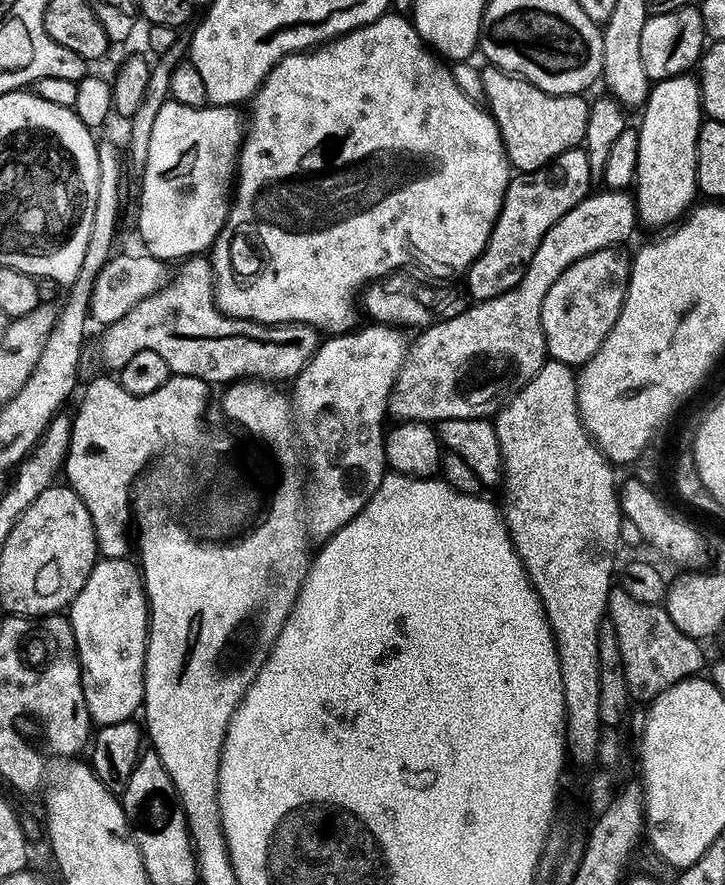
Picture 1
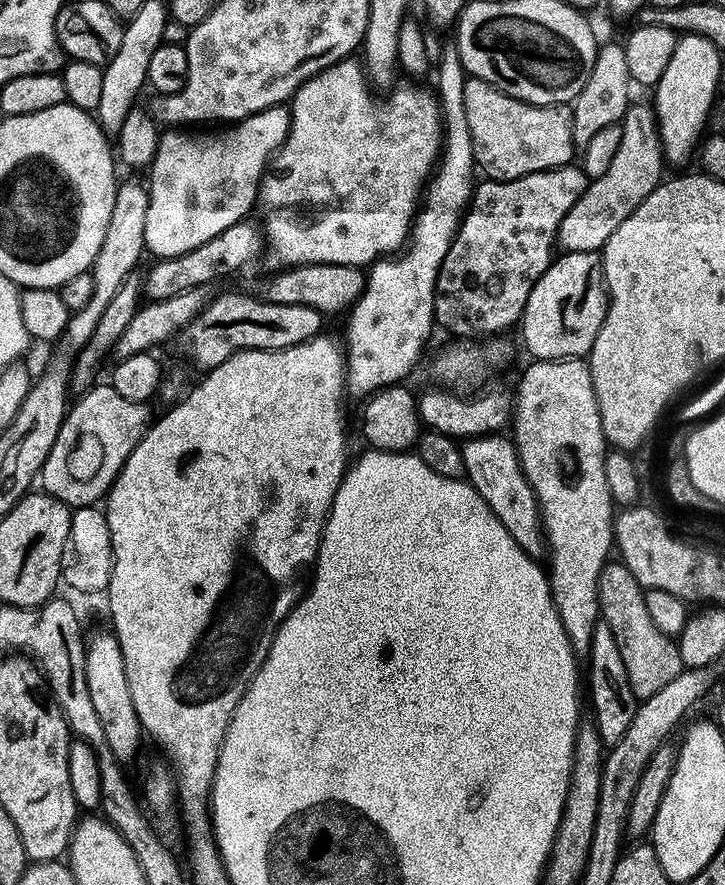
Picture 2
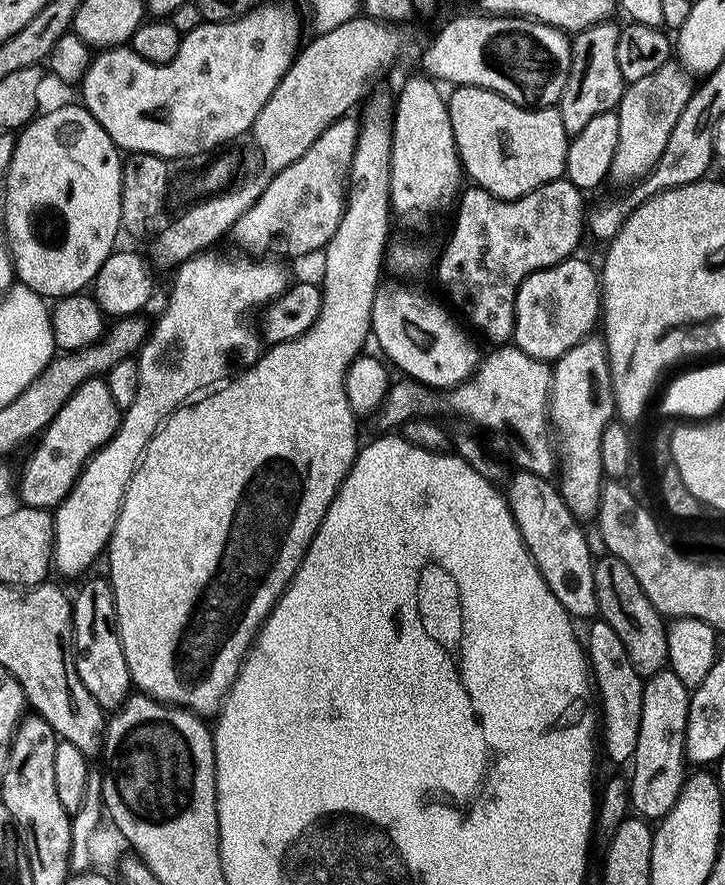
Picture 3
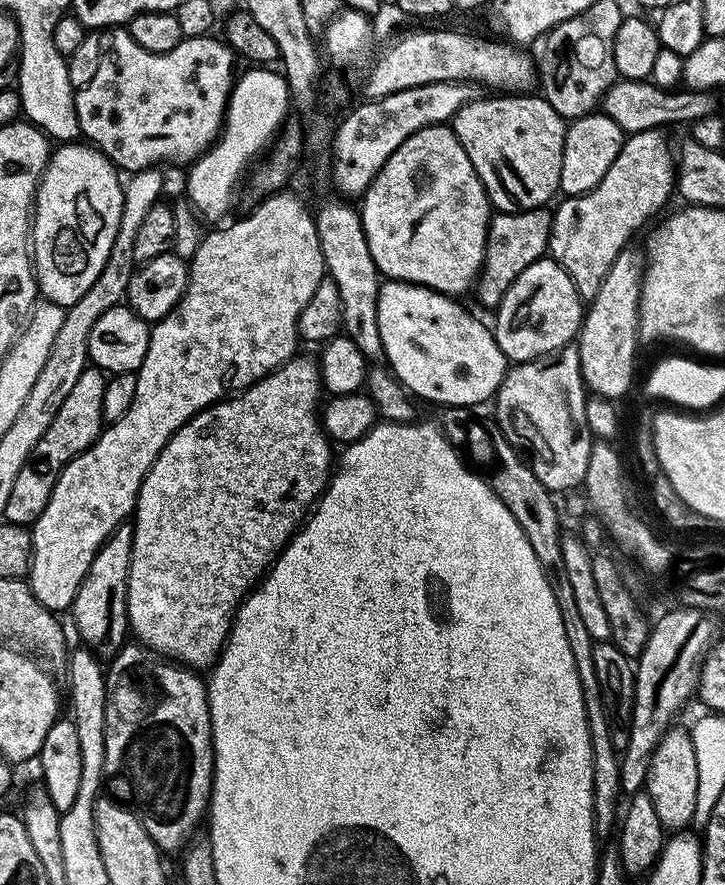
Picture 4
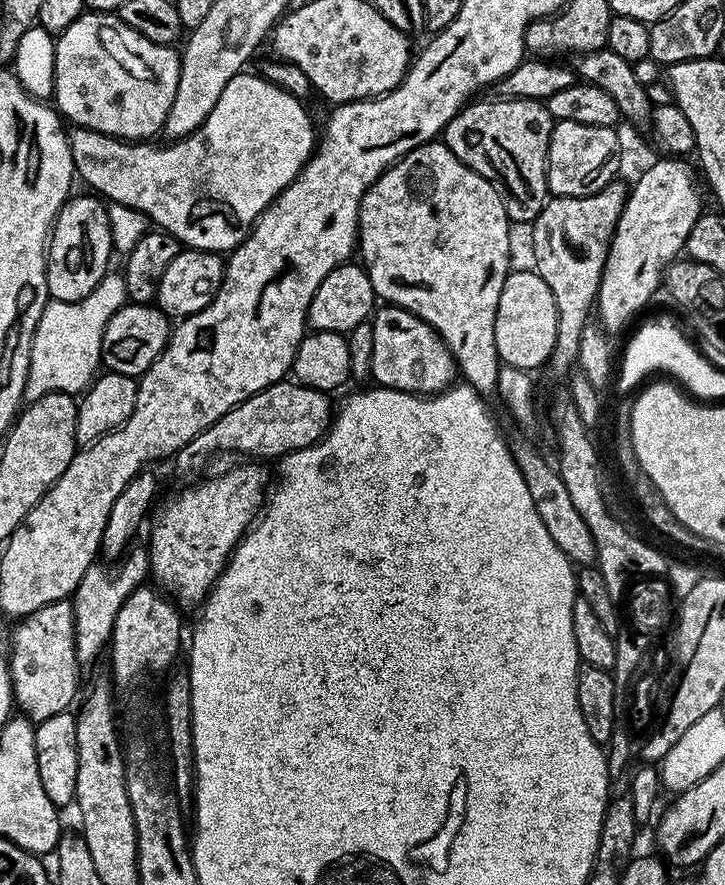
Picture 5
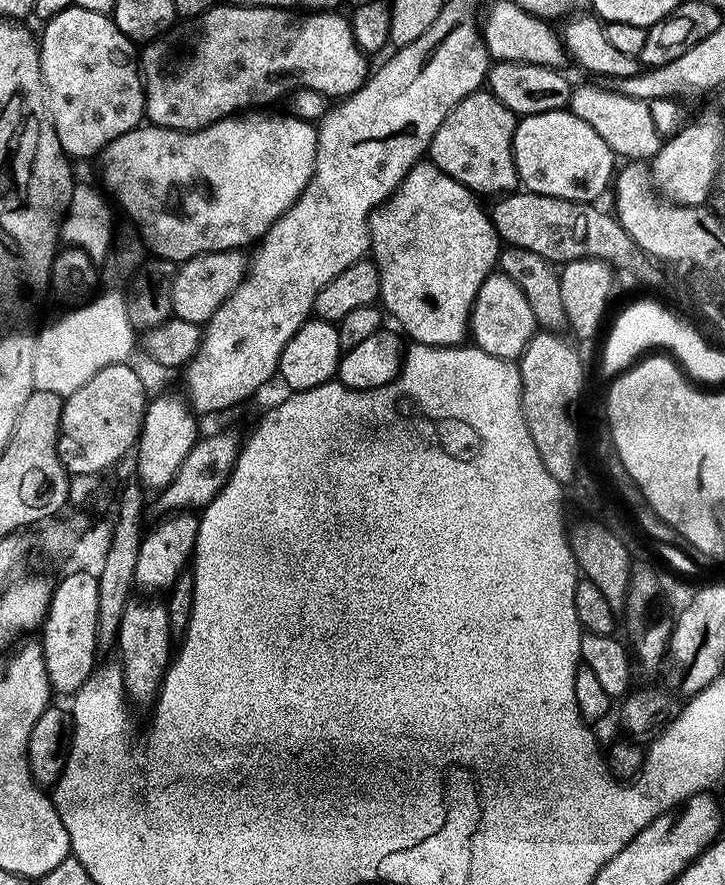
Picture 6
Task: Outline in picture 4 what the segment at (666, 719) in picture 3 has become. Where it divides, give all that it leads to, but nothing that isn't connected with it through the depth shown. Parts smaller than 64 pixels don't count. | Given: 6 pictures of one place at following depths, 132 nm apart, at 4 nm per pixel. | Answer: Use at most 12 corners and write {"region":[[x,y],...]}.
{"region":[[669,727],[645,792],[665,831],[683,831],[698,800],[691,733]]}

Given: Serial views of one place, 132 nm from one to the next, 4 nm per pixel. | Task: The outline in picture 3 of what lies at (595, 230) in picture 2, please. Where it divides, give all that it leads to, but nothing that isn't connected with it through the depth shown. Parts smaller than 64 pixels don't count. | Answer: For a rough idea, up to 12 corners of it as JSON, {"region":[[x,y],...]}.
{"region":[[669,62],[628,84],[608,175],[631,186],[662,156],[694,80]]}

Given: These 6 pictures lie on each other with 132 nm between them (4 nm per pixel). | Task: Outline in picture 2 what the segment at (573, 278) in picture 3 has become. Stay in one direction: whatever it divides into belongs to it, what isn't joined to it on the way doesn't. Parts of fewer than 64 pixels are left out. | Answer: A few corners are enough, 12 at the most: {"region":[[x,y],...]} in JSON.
{"region":[[600,252],[557,255],[526,298],[536,360],[587,357],[608,313]]}

